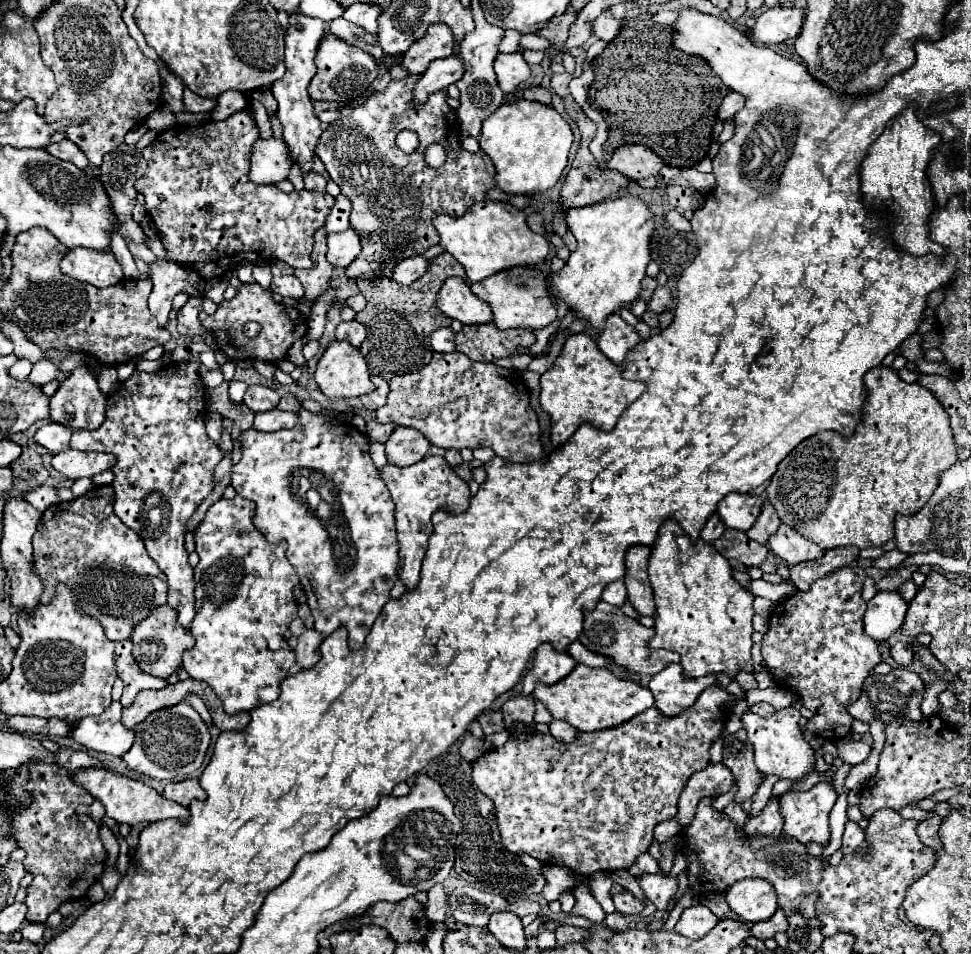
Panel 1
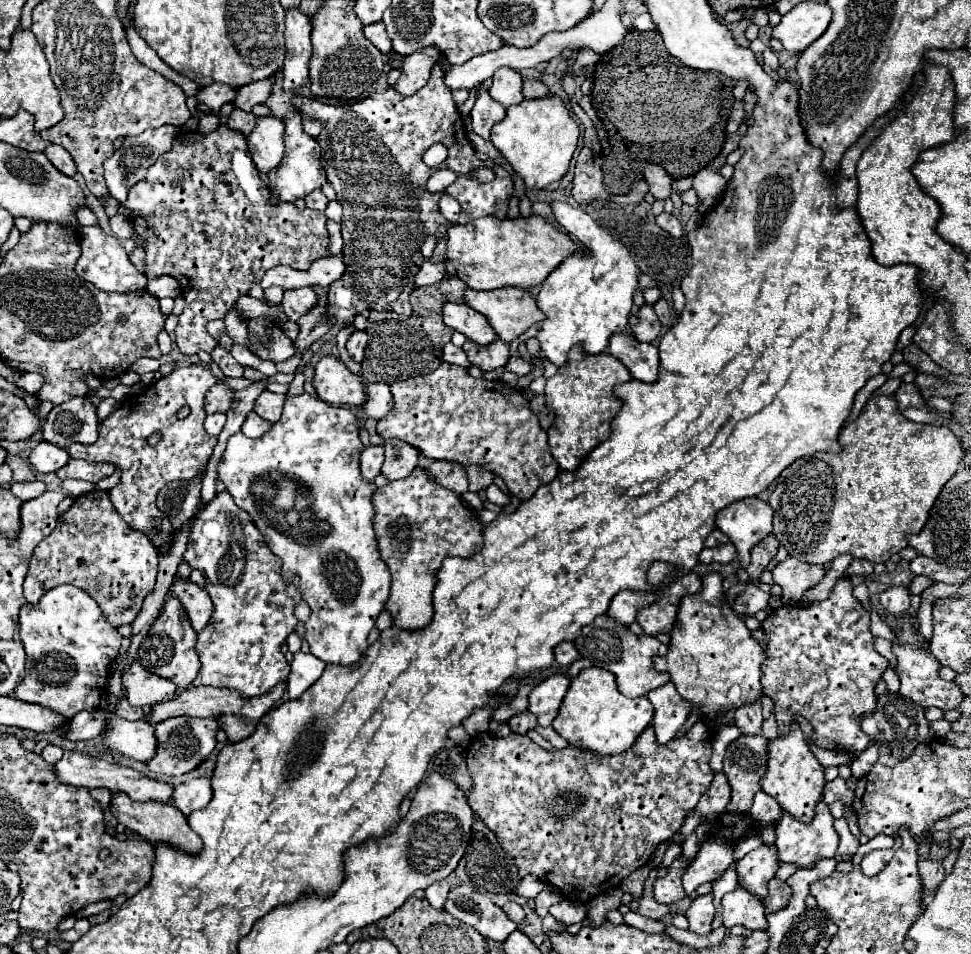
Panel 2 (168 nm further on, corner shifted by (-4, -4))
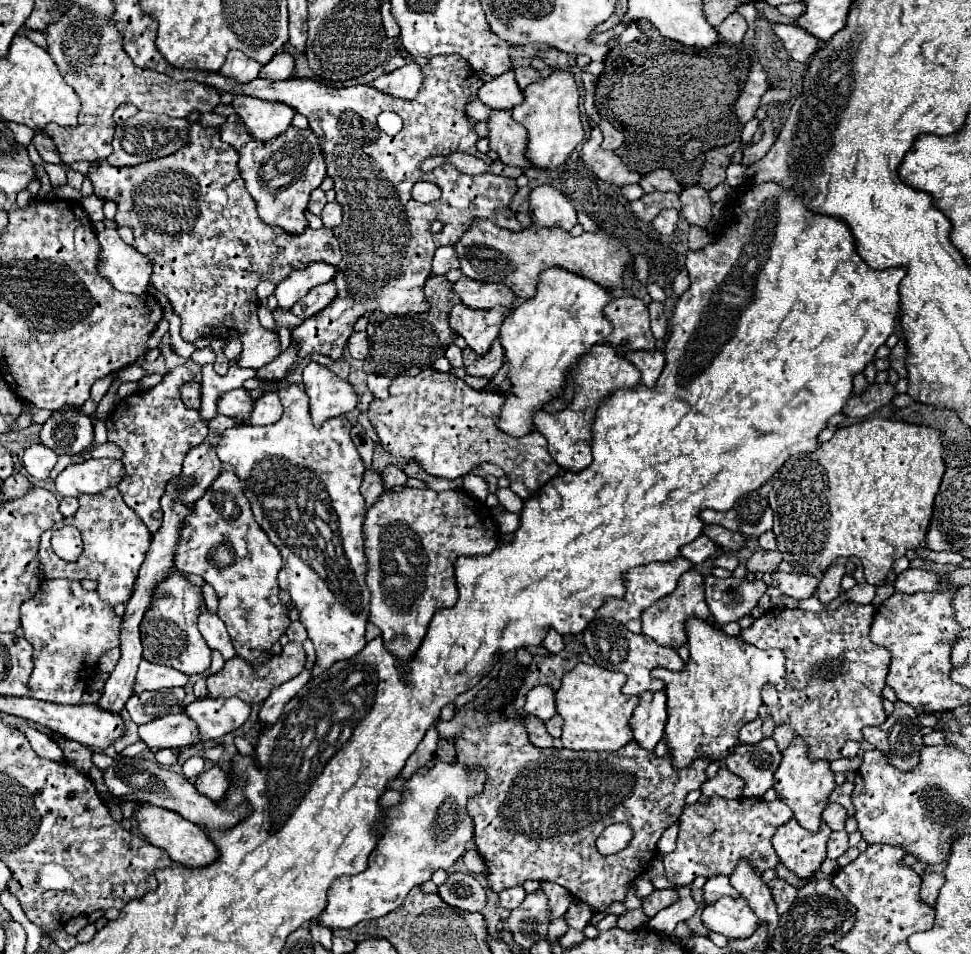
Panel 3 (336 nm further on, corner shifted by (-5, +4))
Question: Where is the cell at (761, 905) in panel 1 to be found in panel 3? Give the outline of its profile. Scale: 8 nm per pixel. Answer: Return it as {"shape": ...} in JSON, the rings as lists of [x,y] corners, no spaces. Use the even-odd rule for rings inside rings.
{"shape":[[[723,896],[723,898],[719,898],[717,902],[707,904],[707,906],[703,908],[703,912],[701,912],[701,922],[703,922],[703,926],[705,926],[707,930],[717,932],[717,934],[723,934],[723,936],[727,936],[727,938],[747,938],[747,936],[751,936],[751,934],[755,932],[755,928],[757,928],[757,916],[755,916],[753,912],[749,912],[749,910],[751,910],[751,908],[747,906],[747,902],[745,902],[743,898],[733,900],[733,898],[729,898],[729,896]]]}

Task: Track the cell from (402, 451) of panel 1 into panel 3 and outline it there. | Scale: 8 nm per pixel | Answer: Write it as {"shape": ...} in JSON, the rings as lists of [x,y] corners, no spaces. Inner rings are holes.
{"shape":[[[387,466],[383,470],[383,482],[385,482],[385,490],[391,492],[395,486],[403,486],[407,482],[407,476],[403,474],[401,468],[397,466]]]}

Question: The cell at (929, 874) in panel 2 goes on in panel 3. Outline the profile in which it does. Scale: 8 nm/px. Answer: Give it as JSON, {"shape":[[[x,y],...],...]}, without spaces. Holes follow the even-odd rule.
{"shape":[[[925,872],[923,874],[923,884],[921,884],[921,900],[925,900],[925,904],[929,904],[931,908],[935,906],[937,902],[937,896],[939,896],[939,890],[943,886],[943,874],[935,874],[935,872]]]}

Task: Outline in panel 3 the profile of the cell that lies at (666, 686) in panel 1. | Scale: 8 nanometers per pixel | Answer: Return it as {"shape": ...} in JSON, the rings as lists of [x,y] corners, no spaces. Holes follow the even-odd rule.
{"shape":[[[663,690],[659,692],[643,692],[639,698],[639,706],[631,716],[633,740],[645,748],[653,750],[657,742],[663,738],[667,722],[667,696]]]}

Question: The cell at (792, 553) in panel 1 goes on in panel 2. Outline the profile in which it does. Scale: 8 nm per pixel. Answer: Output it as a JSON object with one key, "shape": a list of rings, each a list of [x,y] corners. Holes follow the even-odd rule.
{"shape":[[[788,556],[786,560],[776,564],[772,574],[774,574],[774,582],[784,588],[782,592],[784,604],[798,604],[802,600],[802,594],[822,580],[826,570],[822,564],[820,566],[808,564],[804,560],[796,560]]]}

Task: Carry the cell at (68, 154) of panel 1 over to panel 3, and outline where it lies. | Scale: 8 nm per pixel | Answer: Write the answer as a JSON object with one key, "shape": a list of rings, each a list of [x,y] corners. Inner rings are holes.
{"shape":[[[35,134],[33,136],[33,144],[35,144],[35,150],[39,152],[43,162],[47,162],[47,164],[61,164],[59,152],[57,152],[53,140],[47,134]]]}

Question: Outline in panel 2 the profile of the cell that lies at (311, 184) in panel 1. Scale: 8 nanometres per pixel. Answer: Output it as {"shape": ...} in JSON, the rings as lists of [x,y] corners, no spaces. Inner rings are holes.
{"shape":[[[320,188],[314,190],[314,192],[310,192],[304,200],[306,200],[306,206],[308,206],[308,208],[314,208],[314,210],[326,210],[326,206],[328,206],[328,202],[330,202]]]}

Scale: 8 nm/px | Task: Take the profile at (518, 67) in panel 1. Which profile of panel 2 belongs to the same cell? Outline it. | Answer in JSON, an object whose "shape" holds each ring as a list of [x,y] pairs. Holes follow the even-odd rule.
{"shape":[[[500,68],[496,76],[492,76],[490,84],[490,96],[498,100],[500,104],[514,106],[524,100],[522,96],[522,76],[512,68]]]}

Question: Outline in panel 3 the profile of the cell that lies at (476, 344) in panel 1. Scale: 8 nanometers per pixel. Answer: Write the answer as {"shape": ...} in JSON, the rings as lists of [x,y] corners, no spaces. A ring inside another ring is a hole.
{"shape":[[[495,340],[489,348],[489,352],[485,356],[475,356],[471,348],[463,350],[463,360],[465,360],[465,372],[469,376],[477,376],[477,378],[493,378],[497,374],[497,370],[503,364],[503,350],[501,344]]]}

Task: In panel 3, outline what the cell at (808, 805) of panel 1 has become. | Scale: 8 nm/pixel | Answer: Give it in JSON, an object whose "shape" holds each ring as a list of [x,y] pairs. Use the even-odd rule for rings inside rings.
{"shape":[[[789,820],[785,826],[777,828],[773,836],[773,848],[779,856],[779,862],[791,870],[801,880],[813,880],[815,872],[821,868],[825,856],[825,842],[831,834],[831,828],[823,822],[821,832],[805,832],[797,820]]]}

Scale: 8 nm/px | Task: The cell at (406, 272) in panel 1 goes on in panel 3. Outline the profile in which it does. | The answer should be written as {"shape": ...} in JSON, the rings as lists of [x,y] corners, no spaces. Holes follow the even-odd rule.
{"shape":[[[441,246],[433,258],[433,274],[445,274],[453,268],[459,268],[459,260],[453,246]]]}

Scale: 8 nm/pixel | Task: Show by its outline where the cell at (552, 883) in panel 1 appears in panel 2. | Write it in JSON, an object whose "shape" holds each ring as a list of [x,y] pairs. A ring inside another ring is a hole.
{"shape":[[[546,884],[544,890],[536,896],[536,908],[534,908],[534,912],[536,912],[540,918],[544,918],[544,916],[548,914],[548,908],[550,908],[552,904],[562,902],[562,900],[564,900],[564,896],[560,894],[560,890],[558,890],[558,888],[552,888],[552,884]]]}

